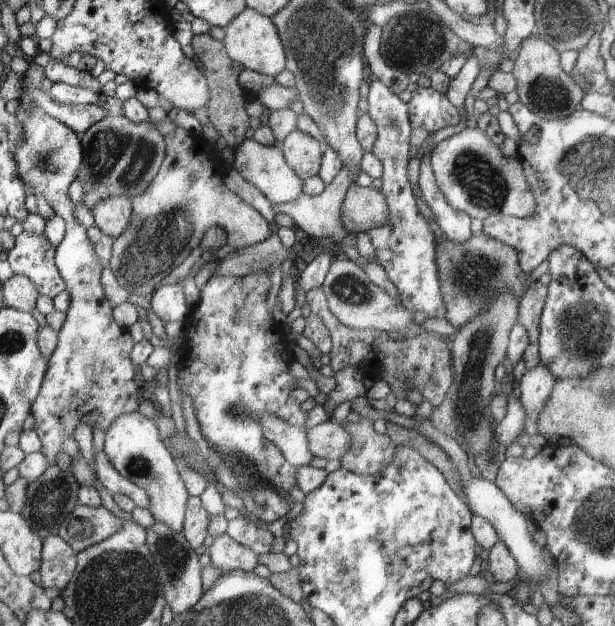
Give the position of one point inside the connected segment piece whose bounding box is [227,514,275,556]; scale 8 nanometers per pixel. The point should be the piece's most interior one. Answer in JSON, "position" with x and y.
{"position":[258,540]}

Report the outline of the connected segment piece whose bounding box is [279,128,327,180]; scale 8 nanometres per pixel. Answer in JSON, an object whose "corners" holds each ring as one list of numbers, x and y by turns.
{"corners":[[294,129,279,145,288,166,302,179,314,176,319,171,326,145,313,136]]}

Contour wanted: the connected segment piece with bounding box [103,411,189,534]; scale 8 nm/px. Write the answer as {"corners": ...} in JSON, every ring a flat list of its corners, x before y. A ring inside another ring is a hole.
{"corners":[[138,411,124,413,115,418,105,432,103,451,110,464,124,477,148,493,149,510,156,521,168,526,174,533,182,533,189,495,178,474,172,454,164,446,158,422]]}

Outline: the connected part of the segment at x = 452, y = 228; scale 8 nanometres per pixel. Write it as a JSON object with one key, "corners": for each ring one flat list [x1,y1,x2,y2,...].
{"corners":[[428,155,421,159,419,170,420,196,424,196,426,204,430,207,436,224,440,227,444,237,448,237,454,242,461,243,470,238,470,219,466,213,460,213,446,200,446,197,438,188,435,174,433,173]]}

